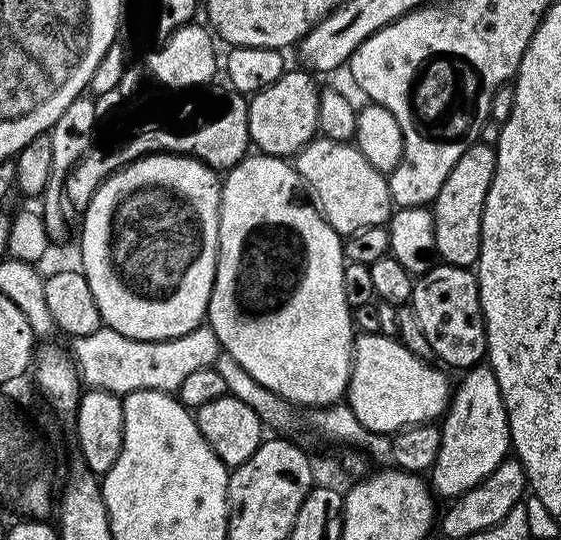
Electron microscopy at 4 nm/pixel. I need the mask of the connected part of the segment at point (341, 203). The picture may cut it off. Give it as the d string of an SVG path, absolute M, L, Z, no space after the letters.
M315 137L302 151L297 152L295 166L302 180L308 186L309 183L313 186L316 206L338 235L348 237L359 229L388 224L394 210L393 198L389 196L388 178L379 169L375 169L375 165L371 165L371 161L367 161L367 157L363 157L363 153L352 142L340 143L334 139Z

